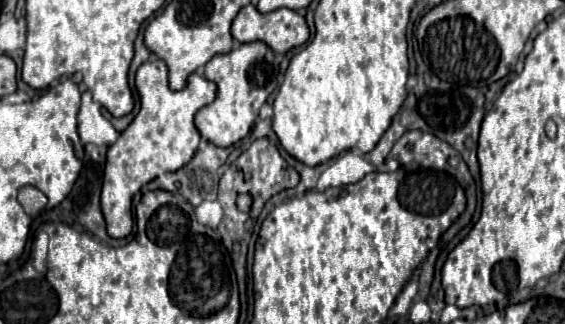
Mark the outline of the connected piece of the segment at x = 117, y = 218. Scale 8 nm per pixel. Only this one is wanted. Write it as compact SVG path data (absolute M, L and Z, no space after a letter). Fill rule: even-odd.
M148 60L137 70L135 86L141 98L141 110L135 120L121 132L119 140L109 146L107 166L101 190L101 208L111 238L125 238L133 228L133 196L151 180L183 168L199 148L201 134L195 126L195 114L211 104L217 96L217 84L191 74L187 86L173 92L167 86L167 64L163 60Z

